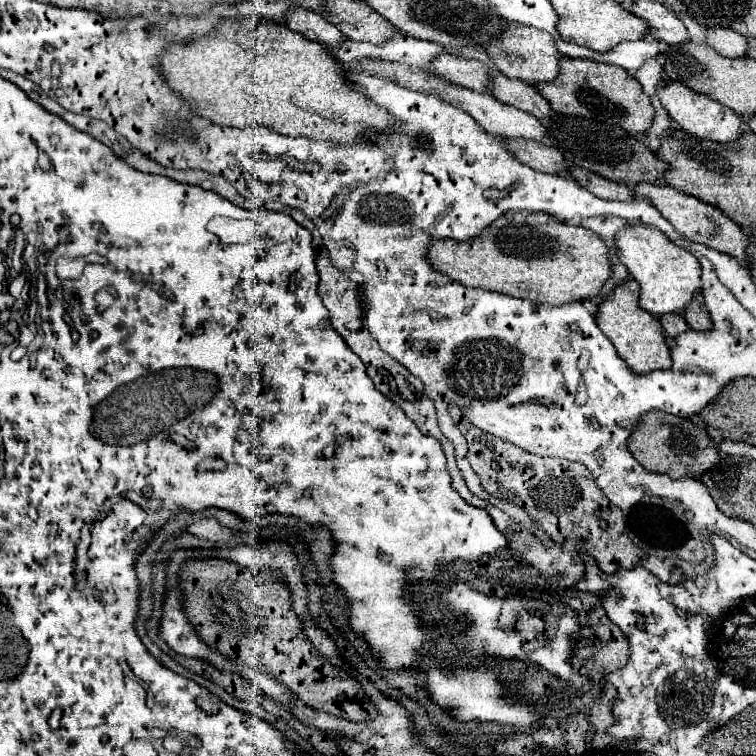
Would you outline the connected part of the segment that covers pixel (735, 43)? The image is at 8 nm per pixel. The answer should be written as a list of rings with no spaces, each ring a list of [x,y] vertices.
[[[708,28],[706,40],[718,54],[726,58],[744,58],[748,50],[746,36],[740,36],[730,28]]]

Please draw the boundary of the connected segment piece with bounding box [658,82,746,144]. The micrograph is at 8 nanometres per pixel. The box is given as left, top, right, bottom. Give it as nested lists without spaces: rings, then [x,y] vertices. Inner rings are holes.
[[[672,82],[672,86],[660,86],[658,96],[662,100],[662,106],[668,110],[670,118],[674,122],[678,122],[684,132],[694,134],[696,138],[726,144],[726,142],[736,142],[738,136],[746,130],[746,122],[742,120],[742,116],[736,116],[732,110],[724,108],[722,104],[714,102],[712,98],[708,98],[704,94],[692,92],[688,86],[684,86],[680,82]]]

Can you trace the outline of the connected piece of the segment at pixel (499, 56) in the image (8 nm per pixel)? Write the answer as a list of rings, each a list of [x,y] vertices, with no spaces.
[[[512,24],[510,28],[506,28],[500,40],[492,40],[492,44],[486,46],[486,54],[492,58],[492,62],[498,66],[498,70],[504,76],[518,78],[532,86],[540,82],[552,82],[558,76],[560,58],[562,58],[554,38],[548,32],[540,32],[536,28],[528,28],[522,24]]]

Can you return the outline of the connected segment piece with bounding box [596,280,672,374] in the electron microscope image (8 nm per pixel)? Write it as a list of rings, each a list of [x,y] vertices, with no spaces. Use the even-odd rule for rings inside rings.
[[[636,280],[622,282],[612,296],[608,296],[600,306],[596,314],[596,322],[600,330],[606,334],[606,338],[614,344],[618,356],[632,368],[636,374],[648,374],[652,370],[668,370],[672,368],[670,348],[666,344],[664,328],[660,320],[648,312],[644,312],[638,304],[640,286]]]

